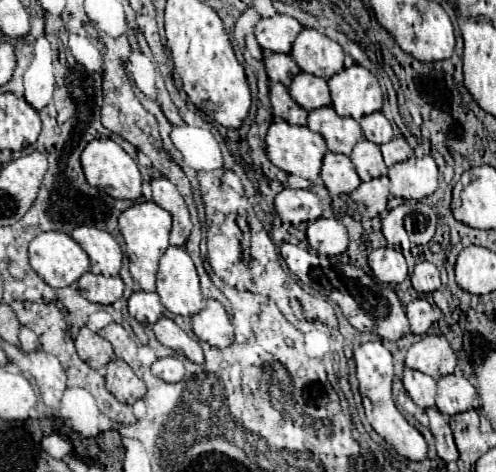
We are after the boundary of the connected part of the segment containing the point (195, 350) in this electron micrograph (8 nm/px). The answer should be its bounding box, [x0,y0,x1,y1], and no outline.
[154,317,204,363]

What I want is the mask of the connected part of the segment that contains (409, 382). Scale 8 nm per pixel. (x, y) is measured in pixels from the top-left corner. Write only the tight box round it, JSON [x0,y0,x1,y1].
[402,369,436,407]

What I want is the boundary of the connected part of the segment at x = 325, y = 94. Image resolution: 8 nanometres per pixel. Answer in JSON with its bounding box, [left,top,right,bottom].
[288,73,332,111]

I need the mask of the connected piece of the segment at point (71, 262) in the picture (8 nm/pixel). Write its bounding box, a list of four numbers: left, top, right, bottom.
[28,231,90,287]

